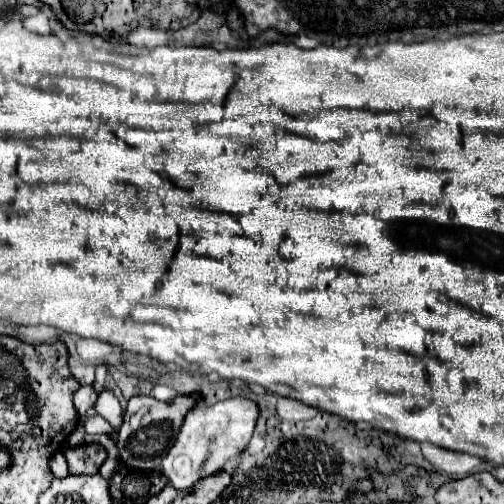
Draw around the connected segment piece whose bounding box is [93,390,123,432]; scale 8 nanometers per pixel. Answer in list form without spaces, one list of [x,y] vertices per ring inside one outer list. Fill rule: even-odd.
[[[101,390],[99,394],[97,394],[97,402],[95,402],[95,412],[99,414],[99,416],[103,416],[109,424],[111,424],[111,428],[117,432],[119,430],[119,426],[123,424],[123,410],[121,410],[121,404],[119,404],[119,400],[115,398],[115,394],[113,392],[109,392],[109,390]]]

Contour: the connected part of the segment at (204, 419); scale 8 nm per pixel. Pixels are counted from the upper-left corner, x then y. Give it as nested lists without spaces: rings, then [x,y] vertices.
[[[241,396],[227,398],[213,406],[199,402],[199,406],[195,406],[187,414],[175,444],[171,446],[169,454],[163,458],[163,474],[177,490],[187,490],[201,478],[219,472],[225,462],[229,462],[233,456],[241,454],[247,448],[257,418],[259,418],[259,408],[249,398],[241,398]]]

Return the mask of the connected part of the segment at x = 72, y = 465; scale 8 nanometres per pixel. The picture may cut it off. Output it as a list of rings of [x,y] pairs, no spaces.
[[[65,444],[63,454],[67,458],[69,474],[97,474],[107,458],[107,450],[101,444],[83,444],[75,448]]]

